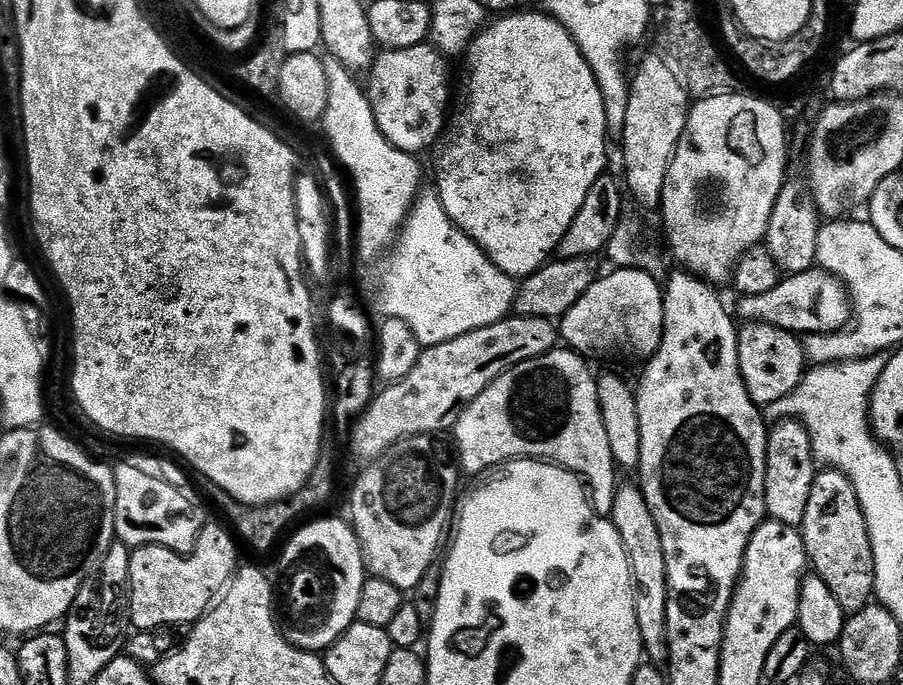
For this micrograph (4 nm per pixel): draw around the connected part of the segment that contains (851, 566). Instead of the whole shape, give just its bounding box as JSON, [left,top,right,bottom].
[802,471,876,613]

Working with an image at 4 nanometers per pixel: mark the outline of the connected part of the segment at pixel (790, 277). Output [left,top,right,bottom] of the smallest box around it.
[739,266,838,334]

